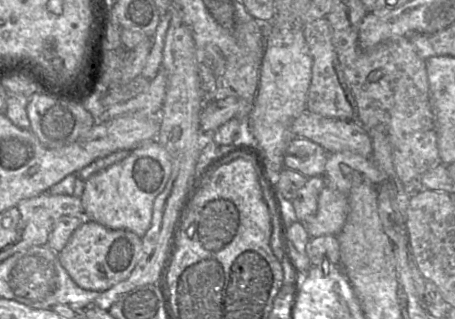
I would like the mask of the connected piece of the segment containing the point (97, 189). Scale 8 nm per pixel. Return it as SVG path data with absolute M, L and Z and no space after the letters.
M157 140L135 148L122 161L94 173L84 182L83 217L113 230L132 231L142 238L151 225L154 200L164 190L171 171L169 154Z

